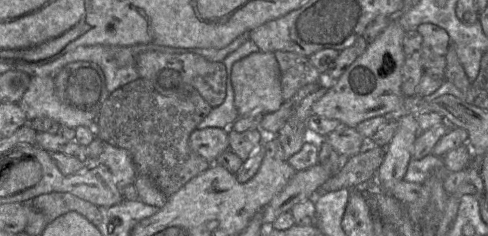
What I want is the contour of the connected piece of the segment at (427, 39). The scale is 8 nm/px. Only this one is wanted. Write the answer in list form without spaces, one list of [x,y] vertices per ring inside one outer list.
[[[431,23],[418,25],[416,31],[422,36],[423,72],[445,79],[446,52],[449,47],[448,34]]]

